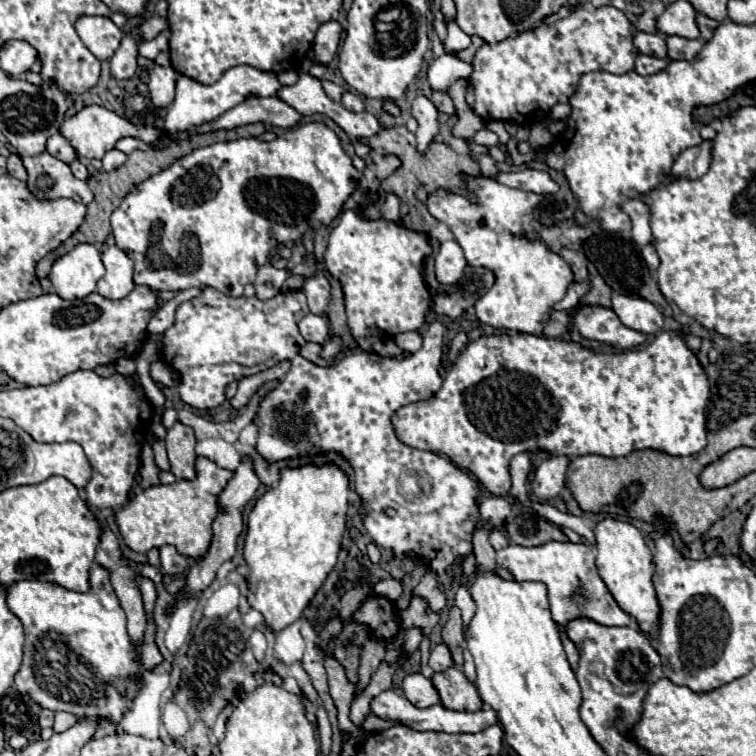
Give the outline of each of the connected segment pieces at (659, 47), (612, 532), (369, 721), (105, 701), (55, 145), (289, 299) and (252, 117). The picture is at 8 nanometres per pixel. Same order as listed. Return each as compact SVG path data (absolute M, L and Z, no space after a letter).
M635 31L633 37L635 47L639 49L639 53L645 55L653 55L653 57L667 57L667 47L665 47L665 39L657 33L643 33L643 31Z
M603 519L595 525L595 547L597 547L597 569L611 591L611 595L617 599L619 607L637 619L639 629L645 633L653 633L657 629L657 593L653 591L653 553L647 547L643 535L637 527L633 527L627 521L617 519Z
M369 713L367 719L365 719L365 723L363 723L363 729L365 729L367 733L371 733L371 731L383 731L383 729L387 729L387 727L391 727L391 725L394 724L396 724L395 721L379 719L379 717L375 717L373 713Z
M97 563L91 567L89 585L91 589L87 593L69 591L65 587L47 581L17 581L11 587L3 587L3 591L7 593L5 601L9 611L13 611L13 615L17 615L25 627L25 657L19 673L15 675L15 687L17 691L31 695L41 707L51 709L55 713L73 711L77 717L101 715L117 725L129 707L129 703L125 703L125 697L121 695L121 691L125 691L125 675L133 675L133 671L137 671L137 663L141 663L141 675L143 675L147 669L163 661L159 649L153 643L155 625L151 621L151 611L157 595L153 581L141 579L141 593L145 599L145 609L149 613L149 631L145 633L145 643L137 647L139 655L135 655L135 647L125 631L125 613L109 583L109 575L105 575L105 569Z
M55 133L53 137L47 139L47 151L65 163L71 163L77 159L77 151L69 143L69 139L65 139L61 133Z
M203 289L203 293L195 299L189 299L177 307L175 313L175 325L165 331L163 339L163 359L171 363L179 375L179 393L185 403L189 403L195 409L213 409L225 401L225 387L247 375L247 371L253 371L251 367L257 367L265 363L269 357L289 357L299 353L299 349L305 345L305 339L301 337L297 329L299 315L305 317L309 313L305 295L301 291L295 293L279 293L277 297L269 301L261 301L257 297L227 297L217 289Z
M249 97L237 107L229 109L225 115L215 119L213 123L205 123L195 129L195 133L207 133L213 129L233 129L247 123L265 123L269 127L295 127L301 119L291 105L281 101L279 97Z

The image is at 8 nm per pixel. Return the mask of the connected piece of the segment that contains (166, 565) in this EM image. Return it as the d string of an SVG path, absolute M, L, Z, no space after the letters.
M173 545L161 547L161 569L169 577L179 577L189 569L189 561Z

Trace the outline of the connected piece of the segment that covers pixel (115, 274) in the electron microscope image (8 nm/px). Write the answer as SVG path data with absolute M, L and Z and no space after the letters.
M105 247L101 253L103 265L107 269L105 277L97 283L97 293L107 299L123 299L133 287L133 261L117 247Z

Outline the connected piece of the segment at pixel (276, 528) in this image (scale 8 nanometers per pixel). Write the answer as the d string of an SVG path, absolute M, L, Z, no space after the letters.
M307 465L299 469L283 469L281 481L261 495L247 517L247 535L243 545L243 557L249 565L249 605L265 617L265 623L271 631L281 631L287 625L295 623L311 599L317 595L327 575L337 563L341 549L341 539L345 531L345 519L349 509L349 479L335 465Z

